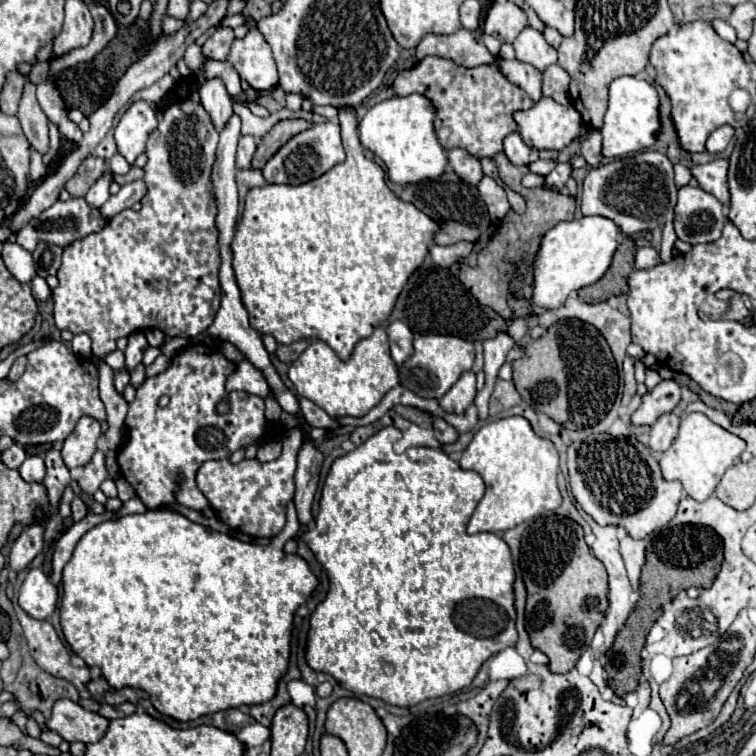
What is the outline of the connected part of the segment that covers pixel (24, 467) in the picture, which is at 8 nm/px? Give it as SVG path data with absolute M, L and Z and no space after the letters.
M38 455L28 457L28 459L20 465L18 471L20 471L22 479L28 481L28 483L40 483L40 481L44 479L44 475L46 475L44 461L42 461L42 457L38 457Z

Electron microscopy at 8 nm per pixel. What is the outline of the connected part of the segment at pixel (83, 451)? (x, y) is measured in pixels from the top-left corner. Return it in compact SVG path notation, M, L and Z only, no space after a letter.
M84 415L78 421L76 429L66 437L62 447L62 459L68 469L82 467L92 459L100 433L100 423L94 417Z

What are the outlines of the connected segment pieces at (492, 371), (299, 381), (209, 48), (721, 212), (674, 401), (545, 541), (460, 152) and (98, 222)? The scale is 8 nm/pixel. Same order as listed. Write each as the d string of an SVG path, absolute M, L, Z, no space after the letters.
M498 333L494 339L484 341L485 385L477 392L474 400L489 400L494 389L498 369L506 361L508 351L514 347L514 339L508 333Z
M376 327L370 337L362 339L354 347L348 361L338 359L338 355L330 349L328 343L320 339L312 341L312 345L290 365L288 377L298 397L310 399L314 405L322 407L330 417L342 417L342 415L362 417L374 405L378 405L380 399L392 387L398 385L398 369L390 357L390 347L384 327Z
M218 29L202 45L202 55L206 59L220 59L220 55L222 55L222 59L226 59L224 55L228 55L228 51L230 51L232 37L234 37L234 31L232 29Z
M690 185L678 189L678 203L674 209L674 231L678 239L690 245L716 241L724 223L726 209L714 195Z
M666 381L656 385L650 393L642 397L640 407L632 413L630 423L640 427L640 425L652 425L658 415L672 411L680 401L680 385L676 381Z
M548 515L548 517L536 517L532 519L524 533L522 533L522 545L520 545L520 569L522 579L528 591L526 599L526 631L530 635L530 643L534 649L548 655L548 669L552 673L566 673L574 667L578 657L588 649L602 617L608 607L608 577L602 563L590 555L590 549L584 541L584 535L580 533L582 527L562 515Z
M460 147L448 151L448 165L456 171L458 177L462 177L470 185L478 185L478 181L484 175L480 169L480 161Z
M70 199L70 201L56 201L52 207L42 211L38 219L32 219L22 231L16 235L16 243L22 245L28 251L34 251L38 241L48 241L56 243L60 247L66 247L66 243L72 243L74 239L82 239L94 231L100 231L106 223L98 215L98 209L90 207L84 199Z

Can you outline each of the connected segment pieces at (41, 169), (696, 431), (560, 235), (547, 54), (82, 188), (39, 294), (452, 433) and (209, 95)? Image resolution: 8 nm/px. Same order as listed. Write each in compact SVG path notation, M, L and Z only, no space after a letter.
M30 147L30 179L38 181L44 175L46 175L46 167L42 163L42 157L40 157L40 153L34 147Z
M688 413L680 421L678 435L674 437L674 443L662 453L660 457L660 469L662 477L666 481L680 481L684 491L696 499L704 501L708 495L714 493L716 485L720 483L724 471L736 463L740 453L744 451L744 441L720 425L712 423L706 415L702 413Z
M598 215L562 221L556 227L552 227L542 237L540 249L534 257L534 285L532 285L534 307L556 309L566 301L570 291L578 291L586 285L596 283L610 267L620 237L622 235L618 227L610 219Z
M526 27L520 37L514 41L516 59L534 65L538 71L544 71L548 65L556 63L558 51L546 43L544 35L532 27Z
M86 157L78 167L76 175L66 183L66 191L72 197L84 197L86 191L108 173L108 163L102 157Z
M34 277L30 281L30 287L32 287L32 295L36 297L36 301L44 301L50 297L50 287L42 277Z
M434 417L434 437L440 441L440 445L446 445L458 441L458 431L452 425L448 425L444 419Z
M214 77L214 79L208 79L206 83L200 85L198 89L200 93L200 101L202 105L206 107L206 111L210 111L212 119L214 119L214 125L218 127L218 131L226 125L226 121L230 119L232 115L232 97L230 93L226 91L226 85L220 77Z

